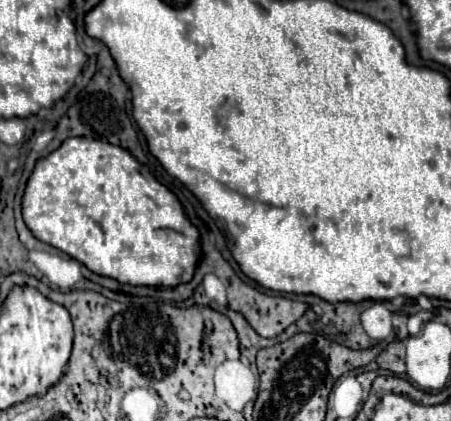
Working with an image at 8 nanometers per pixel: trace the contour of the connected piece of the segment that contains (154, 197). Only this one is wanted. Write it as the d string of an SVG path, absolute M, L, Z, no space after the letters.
M69 137L65 139L53 153L49 153L47 157L37 159L33 173L27 179L25 191L23 191L23 201L21 201L21 213L23 213L23 221L27 225L27 229L43 243L49 243L57 249L61 249L63 253L71 255L73 259L77 259L79 263L83 263L89 271L103 275L103 277L113 277L121 283L129 283L129 285L147 285L147 287L155 287L155 285L165 285L165 287L175 287L179 283L187 283L191 281L191 269L195 269L195 257L199 257L199 233L197 229L189 223L189 219L183 213L181 203L177 201L177 197L165 187L161 185L151 173L141 171L139 161L125 149L111 145L107 141L97 141L97 139L85 139L85 137Z

